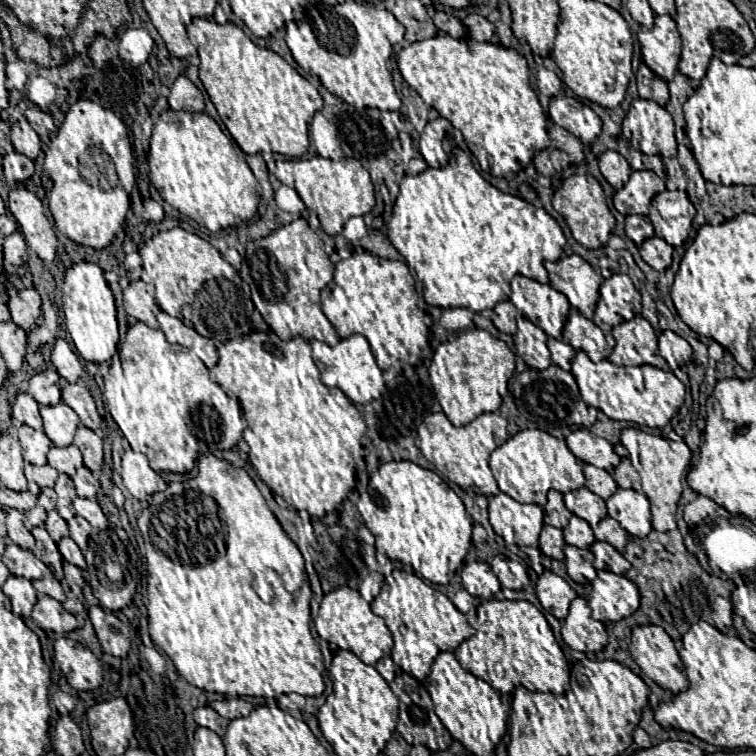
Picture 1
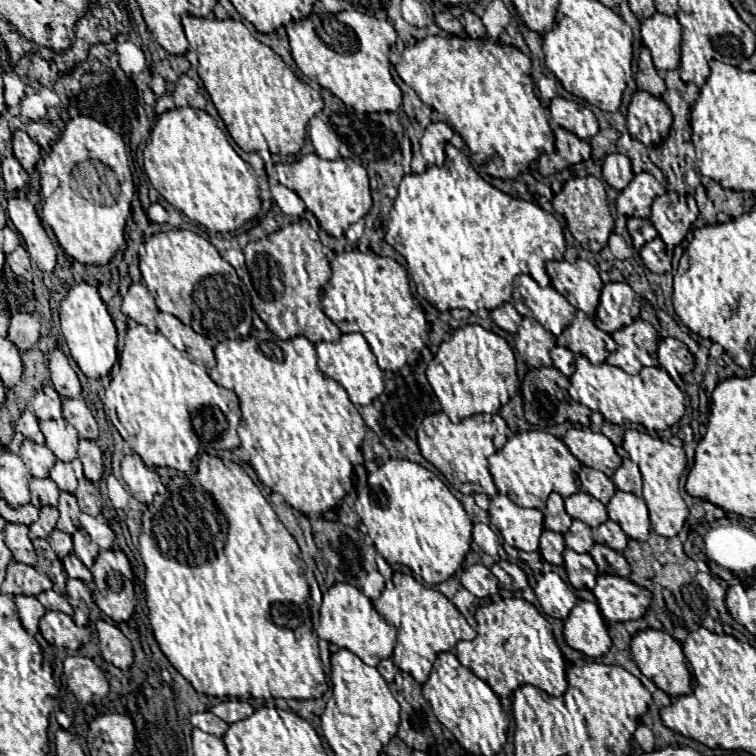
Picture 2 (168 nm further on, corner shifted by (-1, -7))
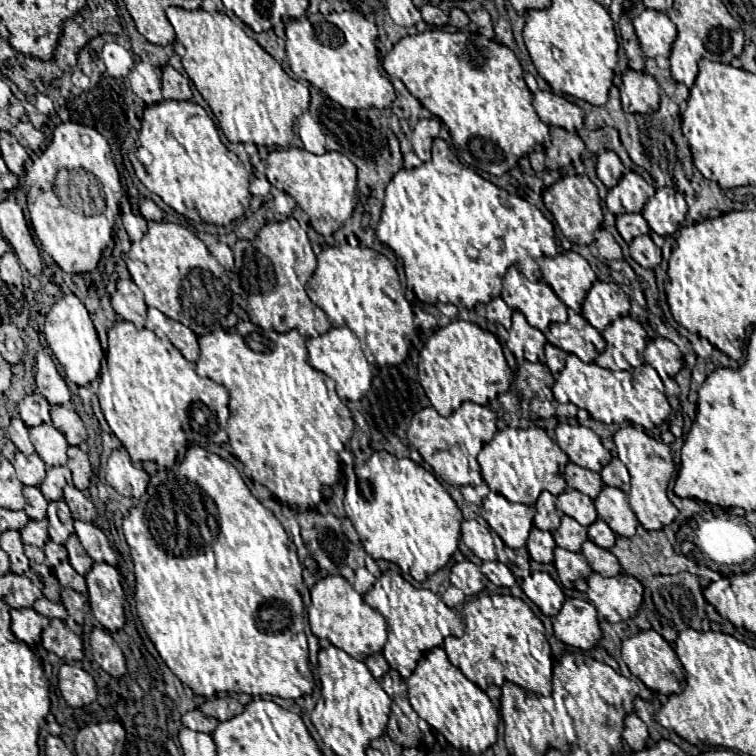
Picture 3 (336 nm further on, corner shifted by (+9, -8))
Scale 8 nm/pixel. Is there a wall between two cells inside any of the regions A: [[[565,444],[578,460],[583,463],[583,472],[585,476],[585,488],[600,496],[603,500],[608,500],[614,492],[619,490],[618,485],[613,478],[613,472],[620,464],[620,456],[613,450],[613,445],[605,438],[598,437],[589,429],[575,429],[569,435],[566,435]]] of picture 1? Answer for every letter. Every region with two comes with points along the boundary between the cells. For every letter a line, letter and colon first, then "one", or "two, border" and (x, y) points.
A: two, border (583, 463), (591, 463), (601, 467), (612, 475)

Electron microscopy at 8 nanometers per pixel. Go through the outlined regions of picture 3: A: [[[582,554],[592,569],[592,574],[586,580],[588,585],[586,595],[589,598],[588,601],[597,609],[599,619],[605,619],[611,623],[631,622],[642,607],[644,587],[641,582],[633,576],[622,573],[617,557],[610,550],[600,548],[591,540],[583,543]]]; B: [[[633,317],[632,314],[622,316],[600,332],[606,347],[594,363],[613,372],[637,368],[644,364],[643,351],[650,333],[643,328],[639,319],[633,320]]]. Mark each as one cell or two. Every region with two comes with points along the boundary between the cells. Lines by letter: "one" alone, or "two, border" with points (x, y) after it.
A: two, border (592, 572), (597, 571), (607, 576), (621, 573)
B: one

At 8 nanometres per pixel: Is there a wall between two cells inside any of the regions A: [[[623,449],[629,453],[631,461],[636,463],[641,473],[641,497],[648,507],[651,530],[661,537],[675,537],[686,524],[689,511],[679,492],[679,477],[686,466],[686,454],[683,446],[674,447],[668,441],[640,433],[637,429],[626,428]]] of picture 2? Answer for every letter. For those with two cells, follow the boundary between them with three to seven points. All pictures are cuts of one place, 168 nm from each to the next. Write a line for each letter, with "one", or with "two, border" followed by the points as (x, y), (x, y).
A: one

